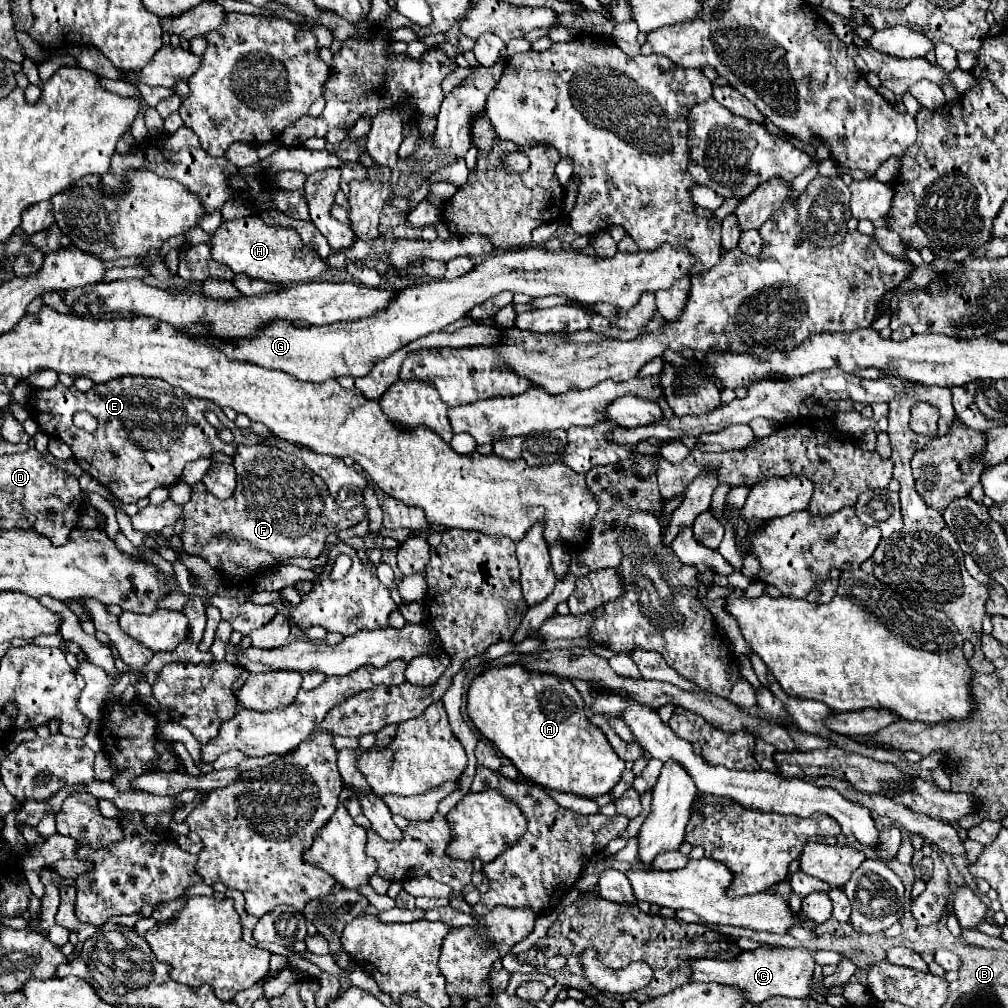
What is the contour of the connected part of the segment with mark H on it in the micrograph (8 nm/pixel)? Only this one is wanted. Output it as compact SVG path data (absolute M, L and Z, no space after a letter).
M249 215L235 221L225 221L209 239L211 257L217 263L227 265L233 273L245 273L253 279L273 281L281 285L305 283L315 277L321 277L327 271L323 259L309 253L309 249L301 243L301 237L293 229L285 227L269 227L263 223L259 215Z

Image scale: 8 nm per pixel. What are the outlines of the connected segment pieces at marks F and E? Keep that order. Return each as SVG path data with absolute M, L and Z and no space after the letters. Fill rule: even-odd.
M239 445L233 453L233 467L237 473L237 497L217 499L211 495L203 483L193 485L189 503L183 507L183 549L191 555L203 555L205 561L215 571L223 571L227 581L233 583L251 583L263 571L283 565L289 557L309 557L315 559L323 553L325 537L329 533L357 525L365 515L365 505L355 509L341 509L335 499L329 495L325 481L315 475L299 457L285 453L271 445ZM215 533L221 533L223 539L213 539Z
M119 377L115 381L109 381L107 385L93 385L87 393L57 383L51 389L33 389L33 395L25 403L27 411L37 421L39 429L57 439L63 439L71 447L75 463L95 481L99 481L105 489L109 489L115 497L119 497L123 503L137 503L139 499L149 497L149 493L155 487L175 485L183 473L183 467L189 461L211 457L213 451L231 453L233 445L221 441L217 429L205 421L203 413L207 411L207 405L209 401L195 399L187 395L183 389L175 389L161 379L145 377ZM77 411L87 411L99 421L95 433L89 435L73 425L73 413Z

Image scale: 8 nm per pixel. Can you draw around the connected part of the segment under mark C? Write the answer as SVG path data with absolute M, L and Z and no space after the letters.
M757 949L757 951L743 951L735 959L695 959L689 961L693 983L719 983L719 985L733 985L743 991L749 1003L757 1005L769 997L807 997L809 995L809 979L813 975L813 959L811 951L807 949Z

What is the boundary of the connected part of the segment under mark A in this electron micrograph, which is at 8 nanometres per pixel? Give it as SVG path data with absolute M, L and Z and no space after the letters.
M521 665L489 667L475 675L469 685L467 715L473 725L501 751L501 755L505 755L517 767L523 777L541 787L593 799L609 793L623 775L625 761L619 759L619 755L613 751L605 733L587 719L585 701L567 679L531 673Z

